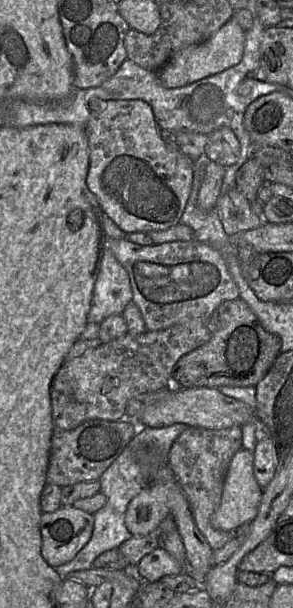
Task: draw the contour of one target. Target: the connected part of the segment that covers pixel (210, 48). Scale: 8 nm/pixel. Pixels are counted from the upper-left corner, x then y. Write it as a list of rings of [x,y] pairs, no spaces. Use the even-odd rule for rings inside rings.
[[[233,16],[207,41],[189,46],[176,53],[157,73],[168,88],[179,88],[201,79],[222,73],[237,65],[243,55],[246,31]]]

